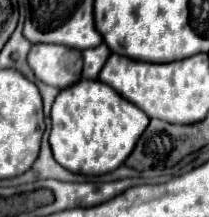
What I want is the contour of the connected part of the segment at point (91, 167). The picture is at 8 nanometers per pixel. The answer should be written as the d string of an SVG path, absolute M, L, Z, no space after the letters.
M81 80L79 84L73 84L73 86L61 90L53 102L51 120L53 120L53 128L51 128L49 144L51 144L55 160L63 168L77 172L77 174L87 174L87 176L107 174L107 172L115 170L117 166L121 166L123 160L135 148L137 138L143 134L143 130L149 124L149 118L147 118L147 114L143 114L143 110L139 110L135 104L127 102L123 96L119 96L115 90L111 90L111 86L103 84L101 80Z

